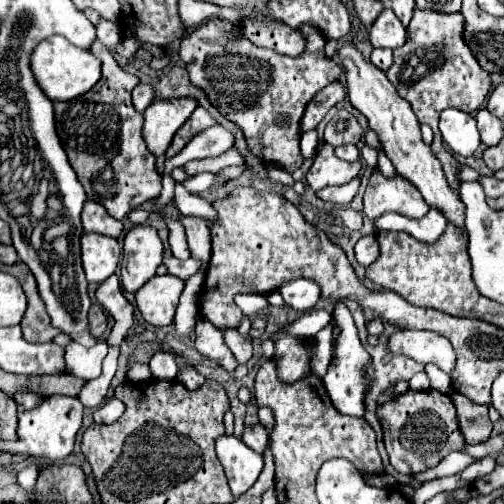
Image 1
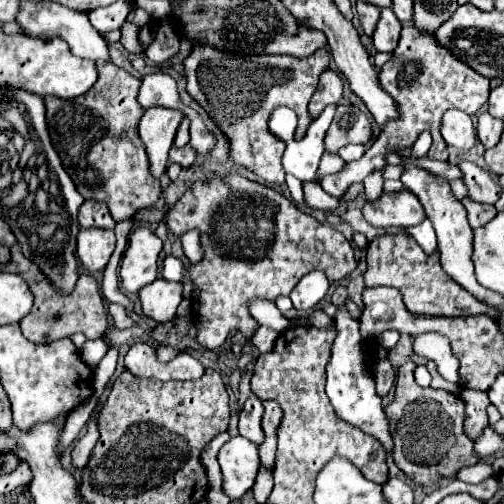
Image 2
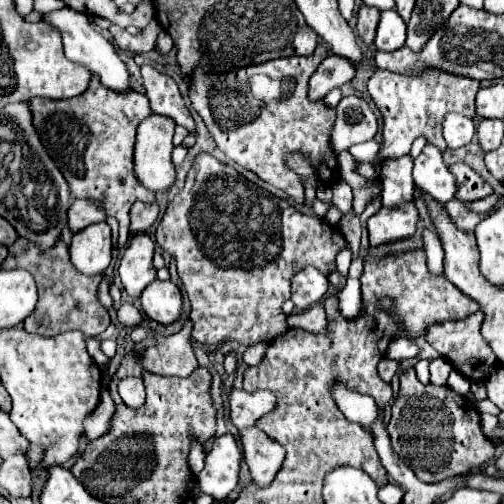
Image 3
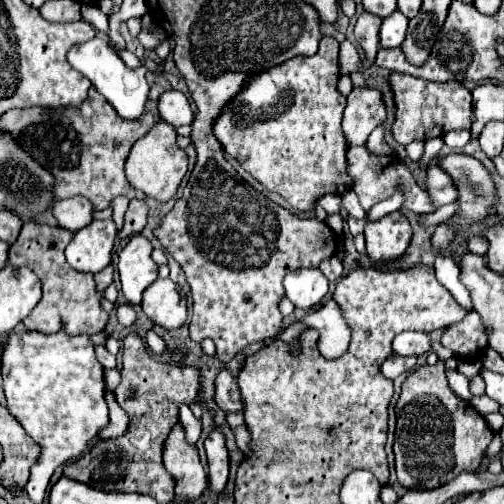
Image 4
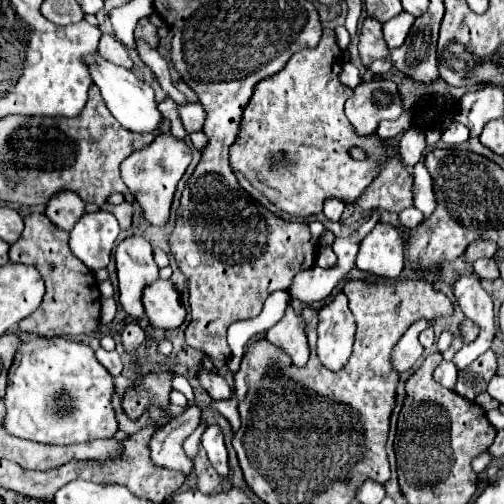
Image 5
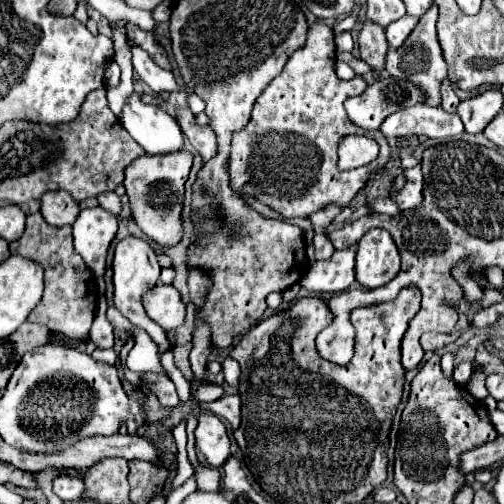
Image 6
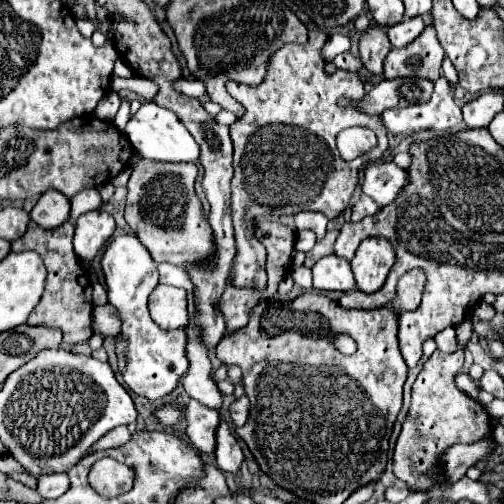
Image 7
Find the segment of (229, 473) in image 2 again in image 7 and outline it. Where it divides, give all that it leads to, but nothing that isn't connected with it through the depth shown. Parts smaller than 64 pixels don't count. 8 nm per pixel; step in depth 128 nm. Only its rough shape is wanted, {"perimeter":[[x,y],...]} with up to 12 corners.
{"perimeter":[[198,400],[186,404],[186,434],[212,454],[218,416]]}

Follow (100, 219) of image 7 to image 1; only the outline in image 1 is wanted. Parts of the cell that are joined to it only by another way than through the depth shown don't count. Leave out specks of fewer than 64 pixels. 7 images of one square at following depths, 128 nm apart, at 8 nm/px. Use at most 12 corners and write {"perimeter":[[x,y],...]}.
{"perimeter":[[82,234],[88,282],[104,282],[120,260],[116,238]]}

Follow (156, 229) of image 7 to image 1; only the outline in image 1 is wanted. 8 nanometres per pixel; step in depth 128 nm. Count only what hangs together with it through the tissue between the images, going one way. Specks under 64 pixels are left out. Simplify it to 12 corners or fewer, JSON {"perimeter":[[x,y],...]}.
{"perimeter":[[192,98],[154,100],[142,138],[156,158],[190,118]]}

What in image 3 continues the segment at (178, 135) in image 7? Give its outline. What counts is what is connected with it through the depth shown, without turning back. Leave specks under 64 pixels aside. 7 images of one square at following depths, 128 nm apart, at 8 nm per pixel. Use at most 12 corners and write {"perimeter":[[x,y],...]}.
{"perimeter":[[70,8],[46,14],[70,62],[126,94],[130,72],[114,44]]}

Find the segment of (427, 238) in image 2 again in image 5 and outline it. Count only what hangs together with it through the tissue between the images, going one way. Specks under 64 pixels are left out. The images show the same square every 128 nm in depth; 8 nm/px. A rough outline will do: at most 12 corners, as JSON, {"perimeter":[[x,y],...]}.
{"perimeter":[[458,276],[454,296],[480,336],[452,358],[464,370],[496,334],[492,298],[474,276]]}

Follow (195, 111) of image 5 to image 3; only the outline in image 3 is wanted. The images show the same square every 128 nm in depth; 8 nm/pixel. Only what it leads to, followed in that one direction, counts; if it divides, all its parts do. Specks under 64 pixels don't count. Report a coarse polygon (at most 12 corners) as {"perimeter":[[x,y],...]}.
{"perimeter":[[150,65],[141,68],[154,114],[194,130],[176,82]]}

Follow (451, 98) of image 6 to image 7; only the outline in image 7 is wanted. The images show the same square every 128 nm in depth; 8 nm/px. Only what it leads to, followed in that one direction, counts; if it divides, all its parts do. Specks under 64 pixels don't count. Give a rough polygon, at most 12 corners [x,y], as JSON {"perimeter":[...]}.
{"perimeter":[[448,57],[444,58],[441,70],[454,90],[458,73]]}

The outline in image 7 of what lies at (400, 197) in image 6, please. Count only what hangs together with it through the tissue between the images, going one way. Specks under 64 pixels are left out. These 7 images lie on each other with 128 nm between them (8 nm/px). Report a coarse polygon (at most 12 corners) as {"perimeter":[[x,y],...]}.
{"perimeter":[[394,162],[370,164],[362,192],[376,204],[390,204],[406,184]]}

